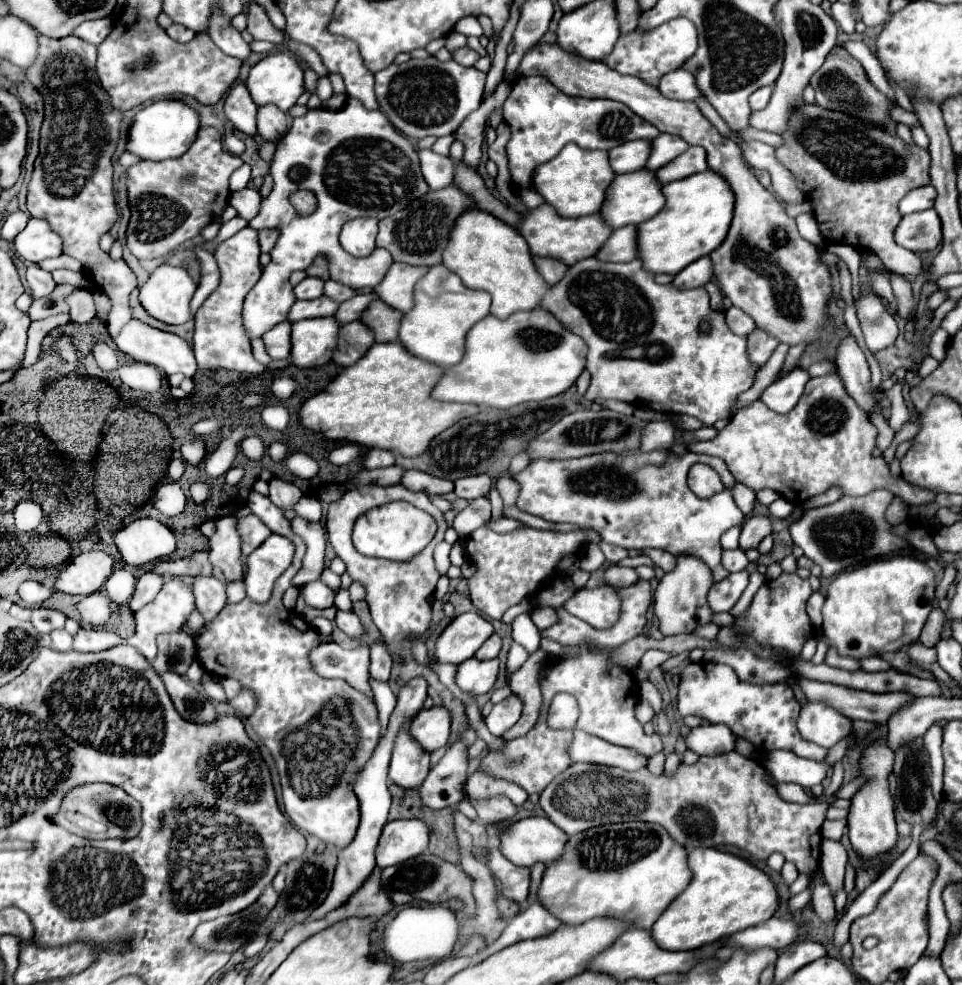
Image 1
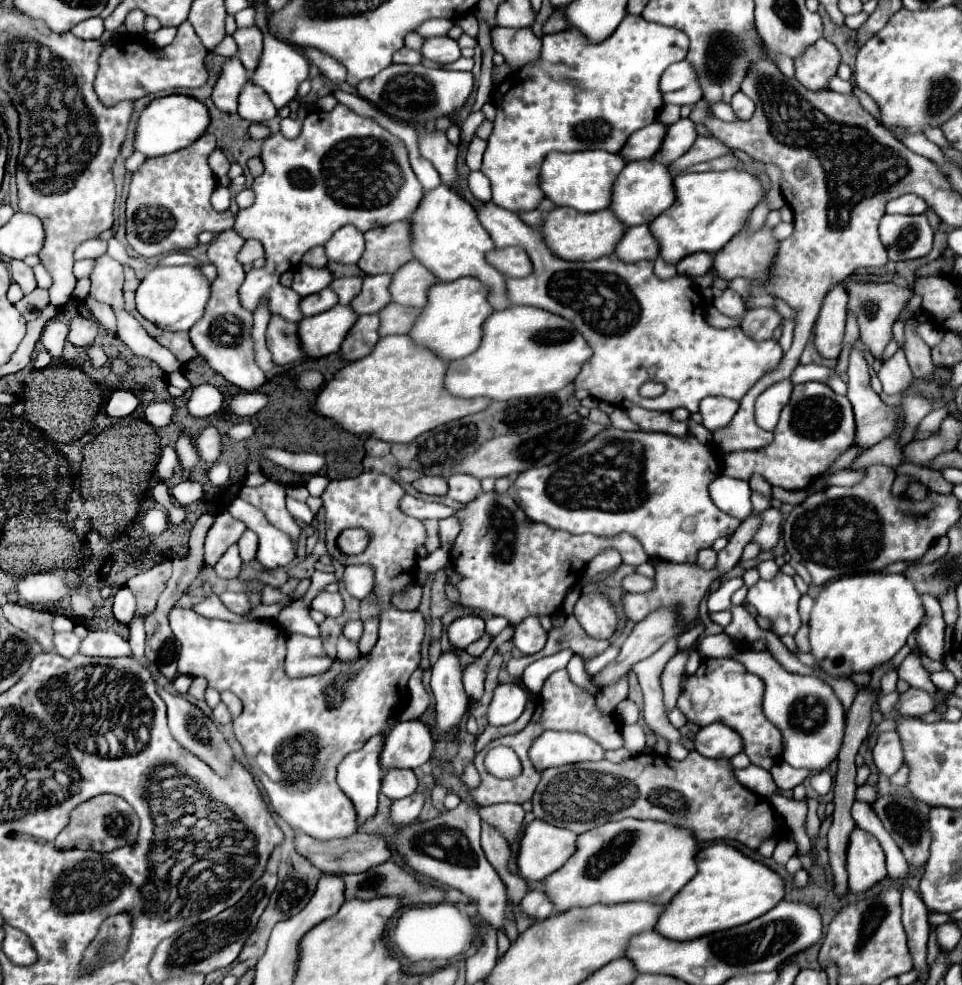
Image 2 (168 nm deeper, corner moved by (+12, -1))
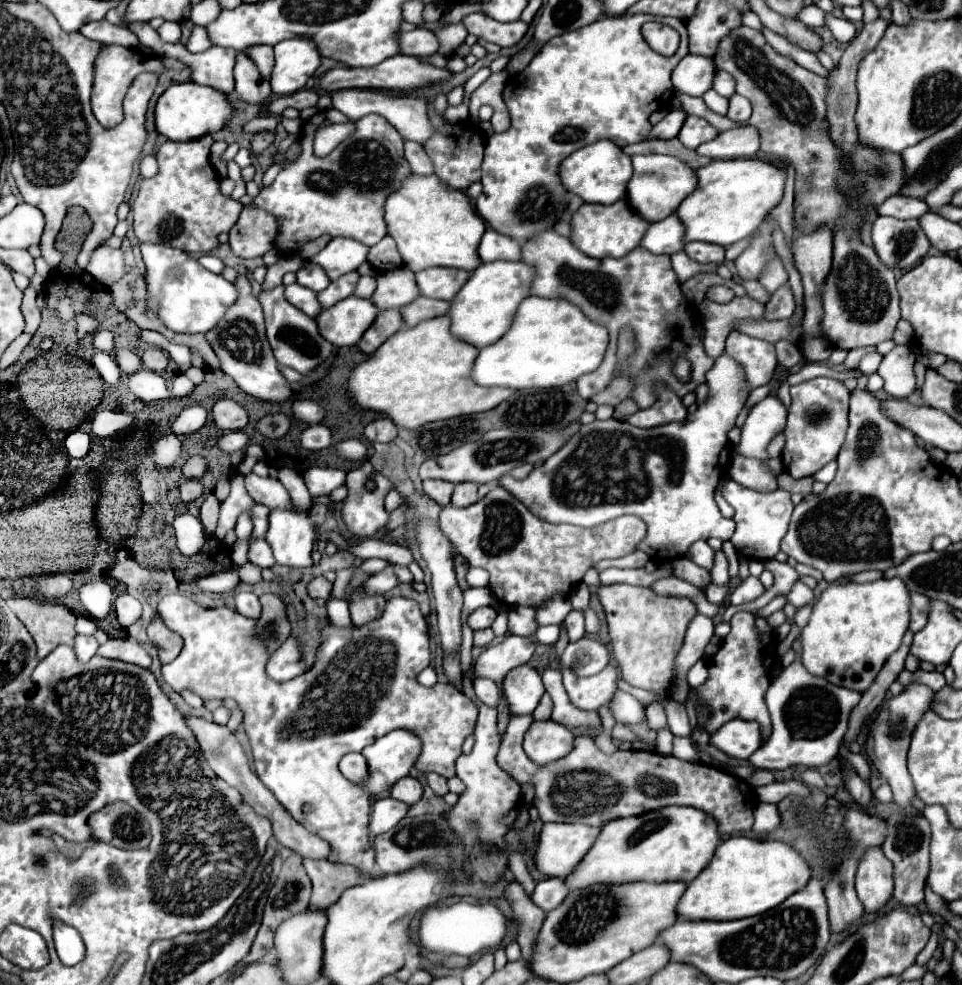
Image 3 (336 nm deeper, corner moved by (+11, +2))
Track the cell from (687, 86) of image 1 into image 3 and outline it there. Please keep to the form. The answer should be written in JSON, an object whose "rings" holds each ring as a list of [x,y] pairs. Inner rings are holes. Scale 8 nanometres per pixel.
{"rings":[[[685,55],[673,69],[671,83],[673,89],[685,95],[701,97],[707,89],[711,89],[713,73],[715,73],[713,59],[701,55]]]}

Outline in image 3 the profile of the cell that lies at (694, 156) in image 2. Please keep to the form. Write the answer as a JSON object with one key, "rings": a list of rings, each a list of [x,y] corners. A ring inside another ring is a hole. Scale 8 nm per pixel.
{"rings":[[[739,127],[739,129],[731,129],[731,131],[723,131],[719,133],[711,143],[705,143],[705,145],[711,145],[711,159],[741,159],[741,157],[755,157],[759,153],[759,135],[753,127]]]}

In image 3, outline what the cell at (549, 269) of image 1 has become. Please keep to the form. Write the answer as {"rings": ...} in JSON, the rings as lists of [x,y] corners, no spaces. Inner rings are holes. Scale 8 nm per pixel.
{"rings":[[[487,229],[481,245],[479,245],[479,257],[489,263],[489,261],[521,261],[521,245],[515,239],[509,239],[507,235],[501,235],[493,229]]]}

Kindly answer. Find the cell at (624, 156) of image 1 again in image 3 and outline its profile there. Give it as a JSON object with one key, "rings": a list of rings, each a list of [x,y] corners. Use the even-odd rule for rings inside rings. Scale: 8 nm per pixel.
{"rings":[[[681,109],[669,111],[657,125],[653,125],[647,139],[673,139],[673,137],[677,137],[685,117],[687,117],[687,113],[681,111]]]}

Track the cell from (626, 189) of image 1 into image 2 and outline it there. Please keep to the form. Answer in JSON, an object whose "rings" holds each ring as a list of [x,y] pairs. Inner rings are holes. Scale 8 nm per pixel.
{"rings":[[[652,158],[650,160],[628,162],[626,168],[616,178],[612,192],[614,192],[614,196],[612,196],[610,208],[616,212],[616,216],[626,226],[650,224],[664,210],[668,210],[676,200],[676,190],[674,190],[674,182],[672,182],[672,176],[668,172],[668,166],[660,164],[660,162],[654,162]]]}

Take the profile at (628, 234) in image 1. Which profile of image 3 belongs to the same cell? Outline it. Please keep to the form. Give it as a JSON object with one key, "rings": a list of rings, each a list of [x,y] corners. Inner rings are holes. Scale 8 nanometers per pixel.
{"rings":[[[669,215],[667,219],[649,225],[639,247],[655,255],[671,255],[683,249],[683,233],[685,227],[677,219],[677,215]]]}

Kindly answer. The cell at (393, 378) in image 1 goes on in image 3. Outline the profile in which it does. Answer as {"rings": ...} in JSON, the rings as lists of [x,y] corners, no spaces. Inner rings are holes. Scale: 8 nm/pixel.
{"rings":[[[435,317],[421,321],[415,327],[405,327],[397,335],[389,337],[367,361],[359,363],[347,381],[347,397],[361,409],[381,413],[389,417],[399,429],[417,429],[425,423],[431,423],[431,419],[451,419],[459,415],[489,411],[497,407],[497,403],[505,401],[513,389],[503,387],[479,387],[471,381],[469,371],[475,361],[477,349],[473,349],[469,343],[461,343],[459,339],[453,339],[449,333],[449,317]]]}

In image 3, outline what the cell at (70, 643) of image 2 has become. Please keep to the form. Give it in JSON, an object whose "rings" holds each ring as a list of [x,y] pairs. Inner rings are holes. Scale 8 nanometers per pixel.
{"rings":[[[75,635],[75,647],[73,647],[73,649],[75,649],[75,655],[77,655],[77,659],[79,659],[81,663],[89,661],[89,659],[95,655],[97,647],[99,647],[99,643],[95,641],[95,637]]]}

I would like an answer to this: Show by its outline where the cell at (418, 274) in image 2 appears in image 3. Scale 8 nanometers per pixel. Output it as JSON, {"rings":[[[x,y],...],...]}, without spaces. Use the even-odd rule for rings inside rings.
{"rings":[[[427,267],[419,273],[415,273],[419,293],[423,297],[443,299],[443,301],[451,301],[453,295],[467,281],[467,277],[469,277],[467,271],[449,269],[449,267]]]}

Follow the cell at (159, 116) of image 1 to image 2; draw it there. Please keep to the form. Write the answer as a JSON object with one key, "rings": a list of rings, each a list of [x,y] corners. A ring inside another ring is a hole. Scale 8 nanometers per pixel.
{"rings":[[[170,94],[164,98],[156,98],[140,114],[134,148],[148,158],[176,152],[190,146],[194,140],[198,140],[206,132],[208,124],[210,124],[210,112],[200,100],[184,96],[184,94]]]}

